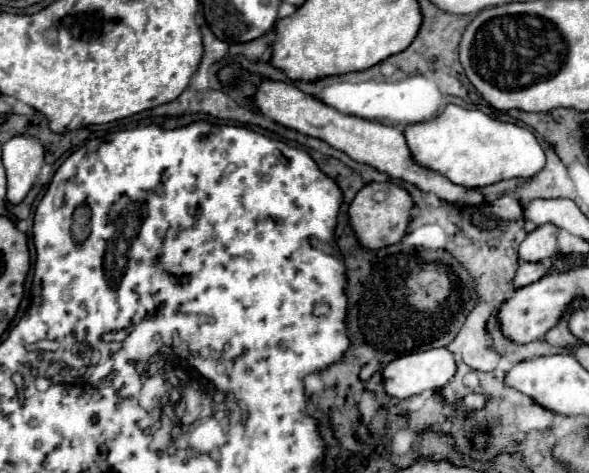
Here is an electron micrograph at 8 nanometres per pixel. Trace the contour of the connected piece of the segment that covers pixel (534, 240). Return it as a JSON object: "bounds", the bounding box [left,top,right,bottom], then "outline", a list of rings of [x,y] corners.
{"bounds":[519,223,559,261],"outline":[[[551,223],[531,231],[519,247],[519,257],[523,261],[545,261],[545,259],[553,259],[557,253],[559,253],[557,227]]]}

